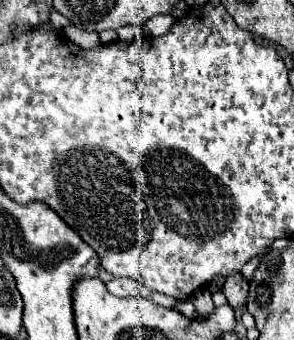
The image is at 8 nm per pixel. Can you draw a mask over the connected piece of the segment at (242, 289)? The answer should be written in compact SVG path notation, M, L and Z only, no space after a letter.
M241 273L237 275L229 275L225 279L225 285L223 285L223 293L227 297L227 303L237 309L237 307L245 307L245 299L249 297L249 283L243 279Z

